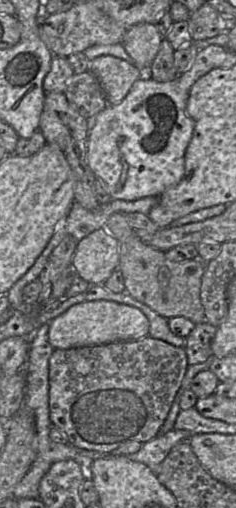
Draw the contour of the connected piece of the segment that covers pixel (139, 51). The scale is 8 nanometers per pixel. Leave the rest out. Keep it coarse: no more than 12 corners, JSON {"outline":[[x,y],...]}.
{"outline":[[155,24],[128,28],[122,45],[149,70],[163,38]]}

